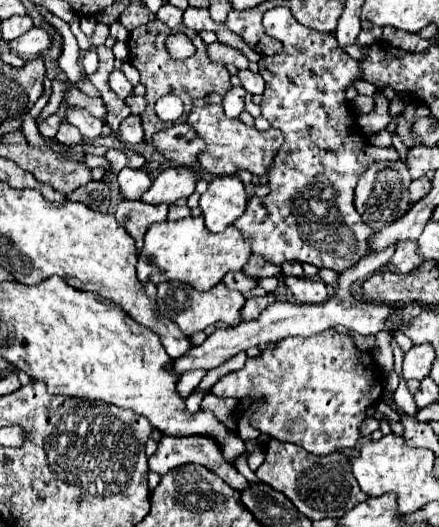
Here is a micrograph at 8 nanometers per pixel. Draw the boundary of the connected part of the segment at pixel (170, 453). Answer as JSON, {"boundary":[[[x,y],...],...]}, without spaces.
{"boundary":[[[163,436],[155,454],[149,458],[149,472],[157,472],[159,476],[163,476],[169,470],[189,462],[211,468],[235,490],[247,488],[245,476],[241,476],[237,468],[231,466],[231,462],[223,462],[223,454],[219,454],[219,446],[215,446],[215,440],[203,436],[191,436],[191,438]]]}

